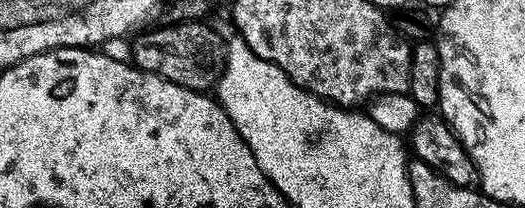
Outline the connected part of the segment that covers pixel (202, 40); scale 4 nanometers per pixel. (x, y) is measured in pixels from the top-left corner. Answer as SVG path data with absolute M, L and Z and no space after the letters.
M183 22L165 27L155 32L141 33L143 36L134 44L133 67L182 88L191 88L193 92L205 93L213 89L219 82L224 65L224 51L218 45L217 38L200 22Z

